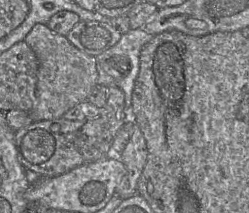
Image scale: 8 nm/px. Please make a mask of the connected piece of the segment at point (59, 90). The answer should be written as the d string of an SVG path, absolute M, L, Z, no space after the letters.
M35 24L24 41L39 61L35 105L30 111L33 121L61 118L66 111L87 100L91 90L98 85L96 57L80 51L66 36L53 32L45 24Z

